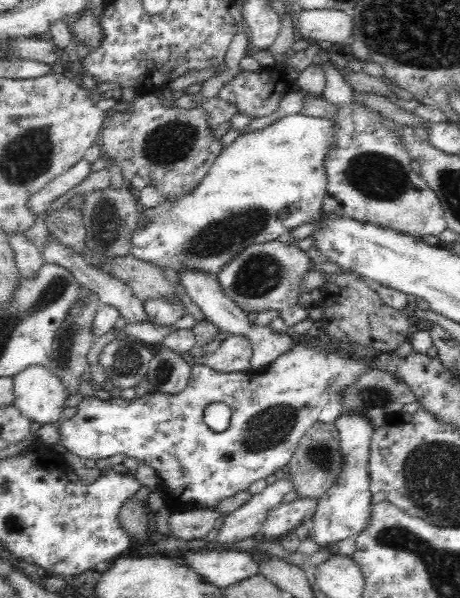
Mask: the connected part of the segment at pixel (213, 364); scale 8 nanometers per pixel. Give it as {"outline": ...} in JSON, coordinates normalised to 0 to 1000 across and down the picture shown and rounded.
{"outline":[[[498,560],[441,607],[474,622],[541,620],[546,570],[533,560]]]}

